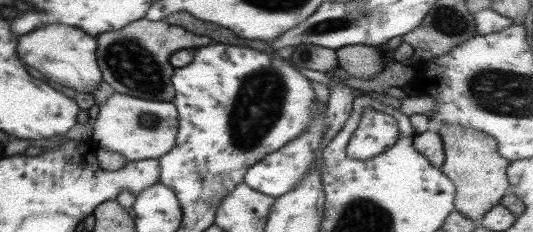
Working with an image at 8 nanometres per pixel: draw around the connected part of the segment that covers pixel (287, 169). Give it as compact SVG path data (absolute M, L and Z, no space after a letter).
M315 100L311 108L313 108L311 113L313 118L308 122L308 126L304 128L304 132L298 136L299 138L268 154L261 161L256 162L256 164L249 166L246 173L244 173L242 183L256 192L264 194L264 196L274 198L286 194L286 191L290 191L294 189L294 185L298 185L298 181L308 173L310 163L314 161L314 155L321 146L322 129L324 129L325 104L323 102L318 103Z

